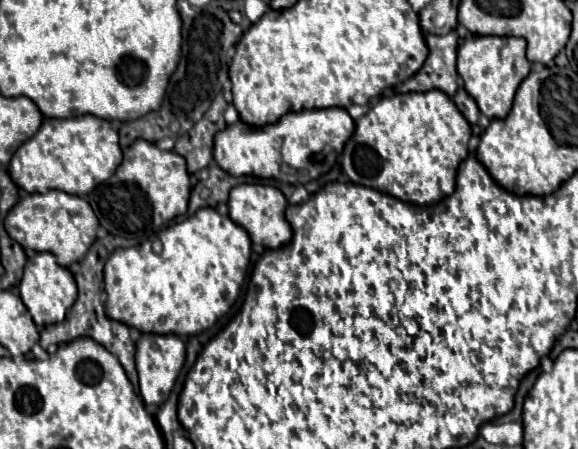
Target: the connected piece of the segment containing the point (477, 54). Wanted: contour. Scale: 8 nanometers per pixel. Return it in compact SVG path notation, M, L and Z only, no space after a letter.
M470 36L466 38L458 48L458 74L464 80L466 92L476 100L480 112L488 118L504 118L510 108L516 94L518 84L528 76L530 62L526 58L526 40L516 36Z

